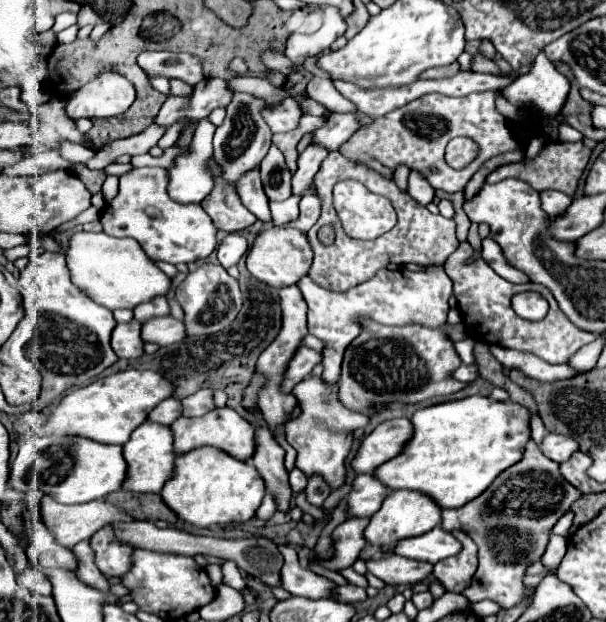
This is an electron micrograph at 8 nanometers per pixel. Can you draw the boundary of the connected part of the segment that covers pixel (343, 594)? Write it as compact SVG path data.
M354 584L336 586L334 594L336 594L336 600L340 600L340 602L350 602L350 604L366 600L366 590L364 590L364 588L358 588L358 586L354 586Z

